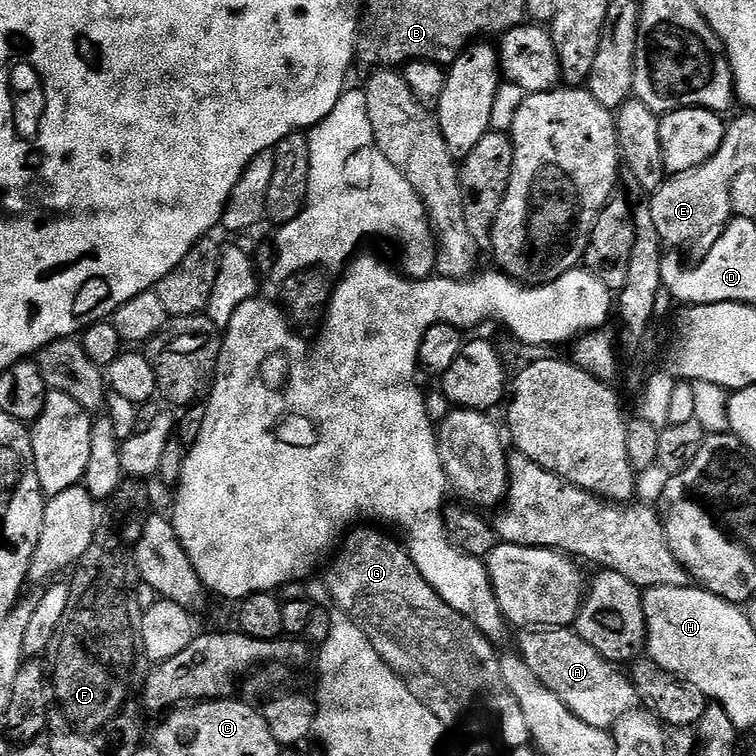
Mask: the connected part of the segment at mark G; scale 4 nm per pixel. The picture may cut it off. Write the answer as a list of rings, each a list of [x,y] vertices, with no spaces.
[[[376,526],[357,527],[347,533],[331,564],[328,592],[336,599],[335,607],[351,617],[375,652],[445,729],[466,734],[491,730],[509,749],[529,743],[524,711],[498,679],[493,641],[428,585],[399,539]]]

